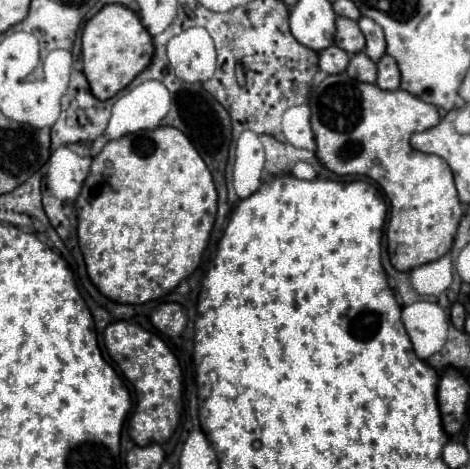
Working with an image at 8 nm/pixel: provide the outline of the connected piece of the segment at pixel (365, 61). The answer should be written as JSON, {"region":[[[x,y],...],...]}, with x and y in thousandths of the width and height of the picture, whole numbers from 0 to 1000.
{"region":[[[760,111],[760,115],[751,115],[747,128],[743,128],[738,158],[743,158],[743,166],[751,166],[751,171],[798,175],[798,166],[802,166],[802,136],[798,136],[794,128],[785,128],[777,111]]]}

